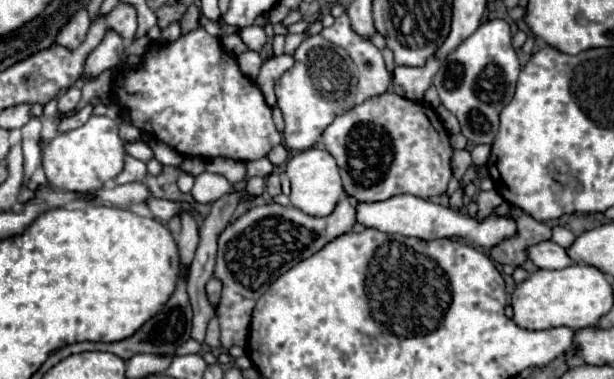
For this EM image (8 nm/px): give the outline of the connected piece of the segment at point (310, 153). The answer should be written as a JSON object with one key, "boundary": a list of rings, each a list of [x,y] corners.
{"boundary":[[[308,149],[308,151],[294,155],[286,165],[286,175],[292,183],[292,193],[290,193],[292,205],[314,217],[330,215],[338,197],[344,193],[334,157],[322,149]]]}

